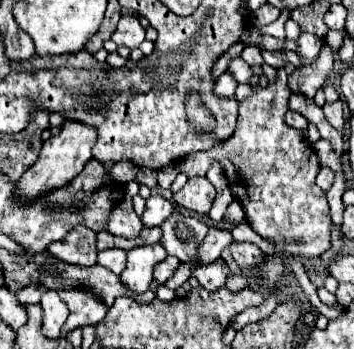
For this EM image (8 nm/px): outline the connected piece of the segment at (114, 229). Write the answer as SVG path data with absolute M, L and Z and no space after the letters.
M131 181L126 184L125 196L122 202L119 202L109 218L107 218L107 232L113 236L123 236L123 238L135 238L139 236L143 224L141 218L133 210L132 195L139 192L140 184L137 181Z

